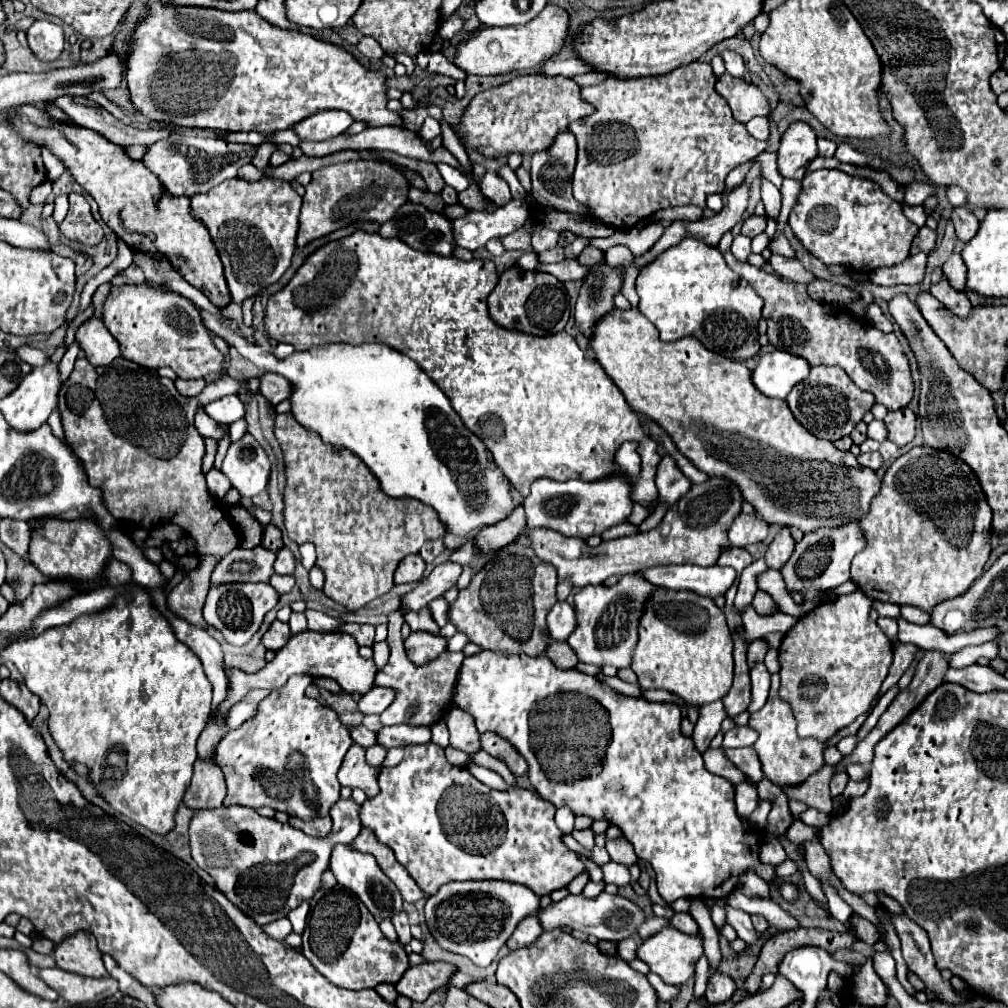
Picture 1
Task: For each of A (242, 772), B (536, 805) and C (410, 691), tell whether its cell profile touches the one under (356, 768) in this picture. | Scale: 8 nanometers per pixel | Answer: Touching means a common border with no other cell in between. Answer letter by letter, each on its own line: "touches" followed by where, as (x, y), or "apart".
A: touches (340, 766)
B: touches (378, 785)
C: apart

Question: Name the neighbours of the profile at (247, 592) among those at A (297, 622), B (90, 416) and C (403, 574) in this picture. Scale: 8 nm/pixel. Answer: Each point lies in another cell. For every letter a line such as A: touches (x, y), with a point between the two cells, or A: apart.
A: apart
B: touches (203, 606)
C: apart

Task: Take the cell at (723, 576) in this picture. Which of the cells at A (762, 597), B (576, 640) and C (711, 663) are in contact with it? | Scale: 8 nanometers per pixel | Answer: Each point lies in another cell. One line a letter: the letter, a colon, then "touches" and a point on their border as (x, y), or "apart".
A: apart
B: touches (648, 581)
C: touches (687, 590)

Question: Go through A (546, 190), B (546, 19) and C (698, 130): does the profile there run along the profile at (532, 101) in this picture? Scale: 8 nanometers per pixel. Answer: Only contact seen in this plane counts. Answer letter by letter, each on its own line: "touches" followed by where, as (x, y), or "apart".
A: touches (551, 144)
B: touches (529, 72)
C: touches (583, 116)

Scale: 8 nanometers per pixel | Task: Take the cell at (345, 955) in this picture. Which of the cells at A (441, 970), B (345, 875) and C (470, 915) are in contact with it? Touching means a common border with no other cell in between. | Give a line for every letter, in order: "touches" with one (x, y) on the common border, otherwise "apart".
A: touches (402, 975)
B: touches (358, 898)
C: apart

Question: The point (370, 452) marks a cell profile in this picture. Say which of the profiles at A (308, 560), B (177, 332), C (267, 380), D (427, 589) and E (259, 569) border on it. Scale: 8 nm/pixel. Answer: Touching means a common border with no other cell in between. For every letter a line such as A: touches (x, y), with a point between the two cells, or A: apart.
A: apart
B: touches (202, 319)
C: touches (286, 380)
D: apart
E: apart

